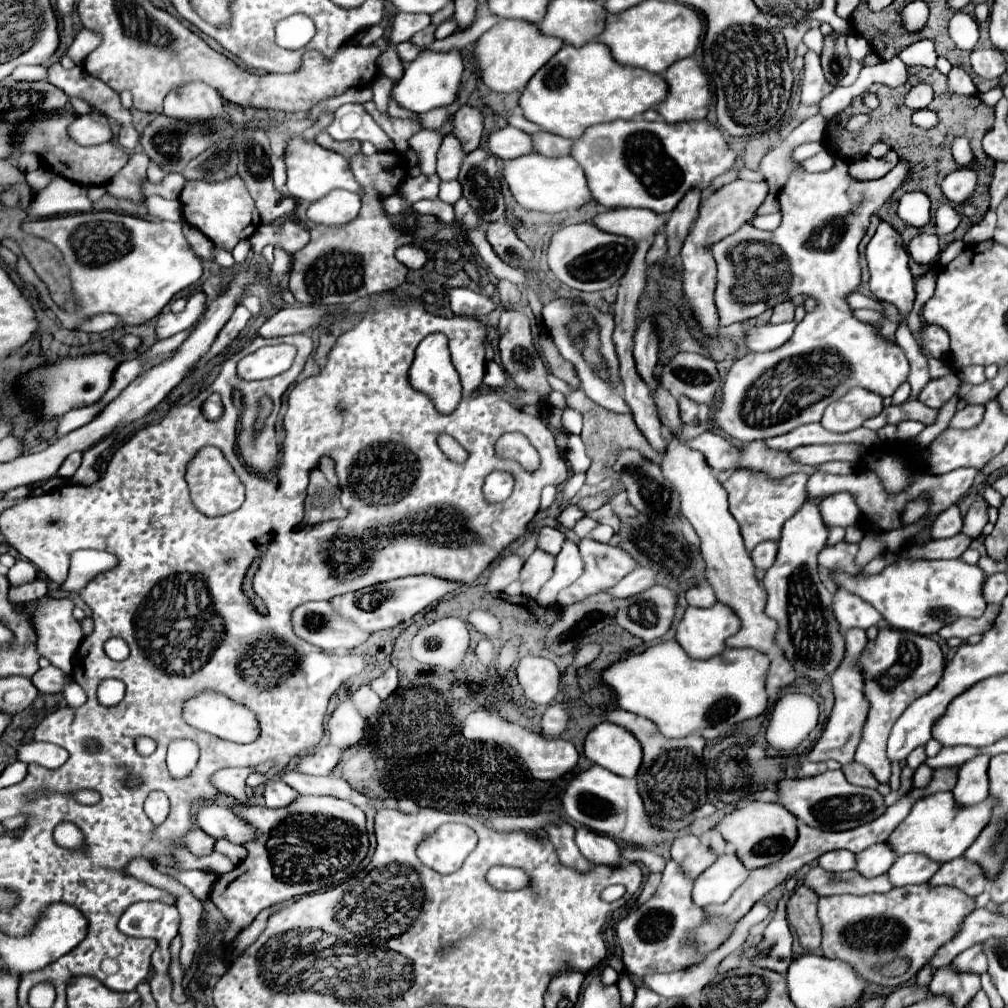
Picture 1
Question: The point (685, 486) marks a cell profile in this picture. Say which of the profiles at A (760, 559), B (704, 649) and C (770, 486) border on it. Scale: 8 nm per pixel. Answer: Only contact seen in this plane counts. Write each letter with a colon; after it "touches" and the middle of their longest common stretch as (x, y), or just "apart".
A: touches (752, 562)
B: touches (738, 618)
C: touches (734, 518)

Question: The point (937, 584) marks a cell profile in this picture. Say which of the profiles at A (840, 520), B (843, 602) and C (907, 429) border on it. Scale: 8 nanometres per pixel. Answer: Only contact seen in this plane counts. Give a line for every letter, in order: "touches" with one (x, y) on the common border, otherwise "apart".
A: apart
B: touches (864, 600)
C: apart

